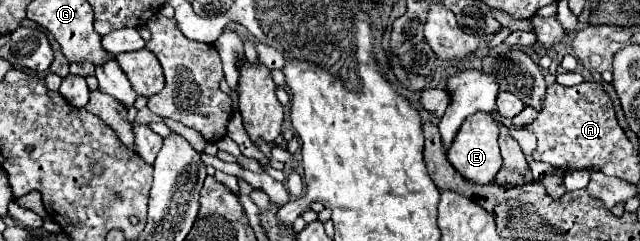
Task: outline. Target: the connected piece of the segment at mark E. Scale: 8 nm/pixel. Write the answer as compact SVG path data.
M475 112L461 124L459 132L455 134L455 138L447 150L447 158L453 164L453 168L459 174L463 174L467 180L473 180L477 184L489 184L489 182L493 182L495 174L503 166L497 136L499 136L499 128L495 128L495 122L491 120L491 116L487 112Z

